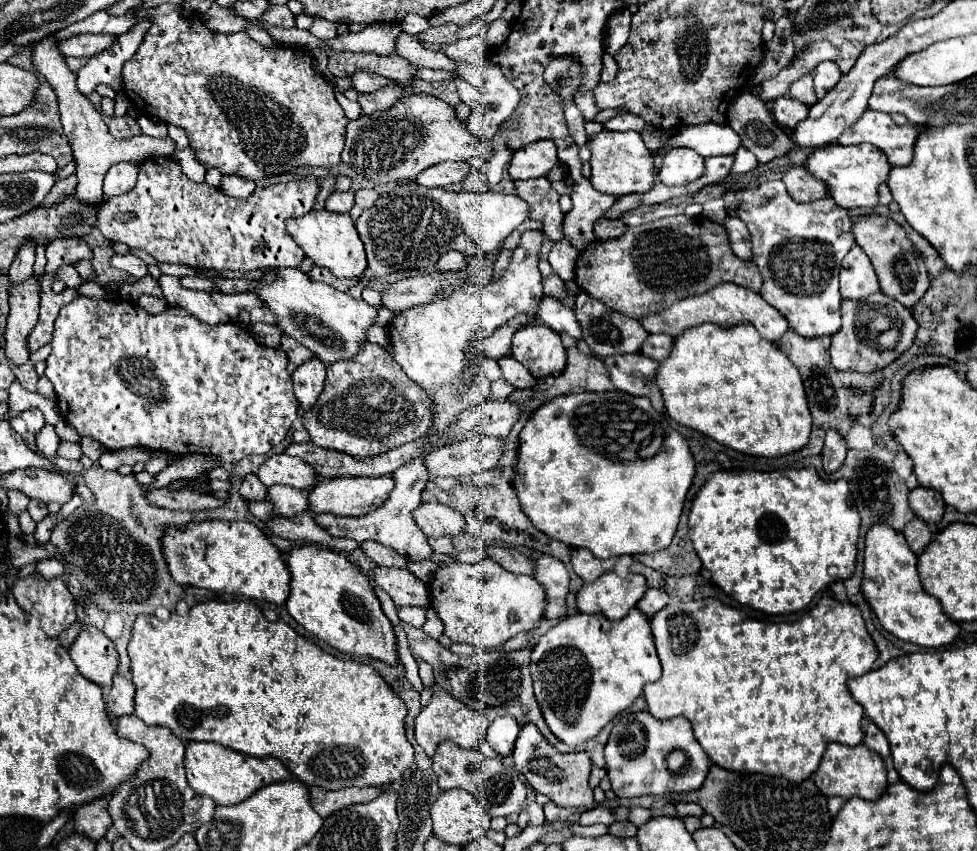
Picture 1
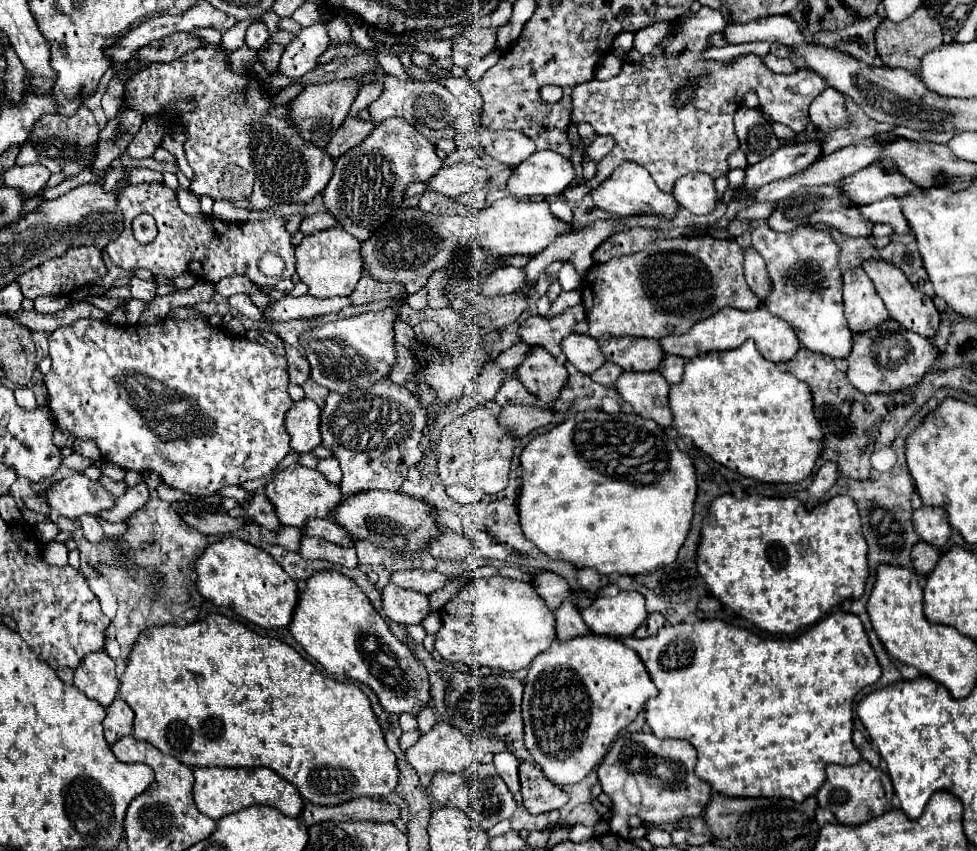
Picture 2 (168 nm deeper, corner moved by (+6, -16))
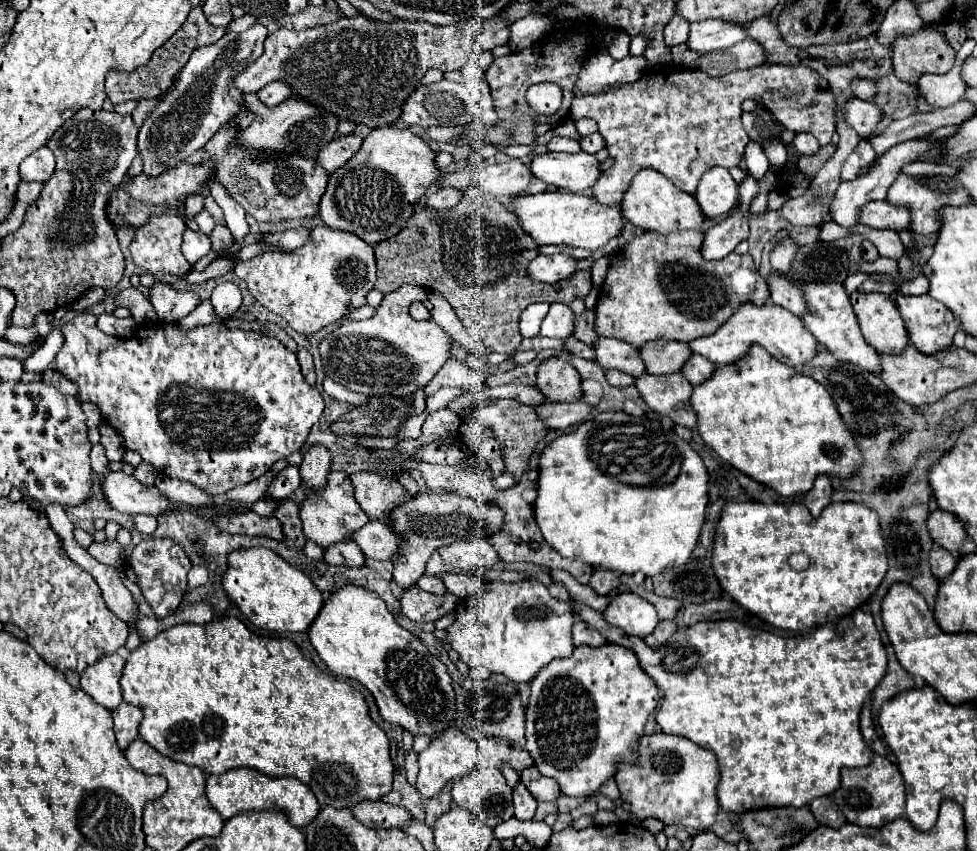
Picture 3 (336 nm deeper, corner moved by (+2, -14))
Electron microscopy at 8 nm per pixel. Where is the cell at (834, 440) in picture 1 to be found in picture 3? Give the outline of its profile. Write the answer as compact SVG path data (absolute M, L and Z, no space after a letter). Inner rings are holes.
M817 476L815 486L805 494L803 502L809 508L809 512L817 518L821 514L821 510L831 502L831 494L833 494L831 478L829 476Z

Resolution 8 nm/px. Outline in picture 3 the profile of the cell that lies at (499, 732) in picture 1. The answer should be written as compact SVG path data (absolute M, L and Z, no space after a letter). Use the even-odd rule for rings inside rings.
M523 782L513 786L513 804L515 804L515 818L517 820L531 820L537 810L537 800L529 794Z

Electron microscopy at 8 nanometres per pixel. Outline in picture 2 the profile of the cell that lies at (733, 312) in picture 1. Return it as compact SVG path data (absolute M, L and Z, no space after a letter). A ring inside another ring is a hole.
M723 308L715 316L695 324L695 328L691 328L687 334L667 336L667 338L661 338L659 342L663 344L663 350L667 354L677 354L677 356L683 356L689 360L689 358L695 358L695 356L701 356L707 352L723 352L723 350L739 348L749 338L755 340L755 346L759 348L759 352L771 362L787 362L801 348L801 342L799 342L795 330L785 320L781 320L779 316L771 314L765 308L757 308L753 312L743 312L737 308Z

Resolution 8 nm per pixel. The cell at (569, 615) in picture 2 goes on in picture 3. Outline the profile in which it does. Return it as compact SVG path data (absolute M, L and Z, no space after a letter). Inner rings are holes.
M575 622L573 624L573 644L589 644L589 646L601 646L603 642L607 642L597 630L591 630L585 622Z

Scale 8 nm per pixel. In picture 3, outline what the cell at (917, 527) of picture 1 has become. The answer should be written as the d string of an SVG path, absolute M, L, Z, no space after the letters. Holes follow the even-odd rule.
M933 544L929 562L931 562L931 572L933 572L939 580L943 580L943 578L947 578L947 576L953 572L953 568L955 568L955 564L957 564L957 558L955 558L951 552L943 550L941 546Z

